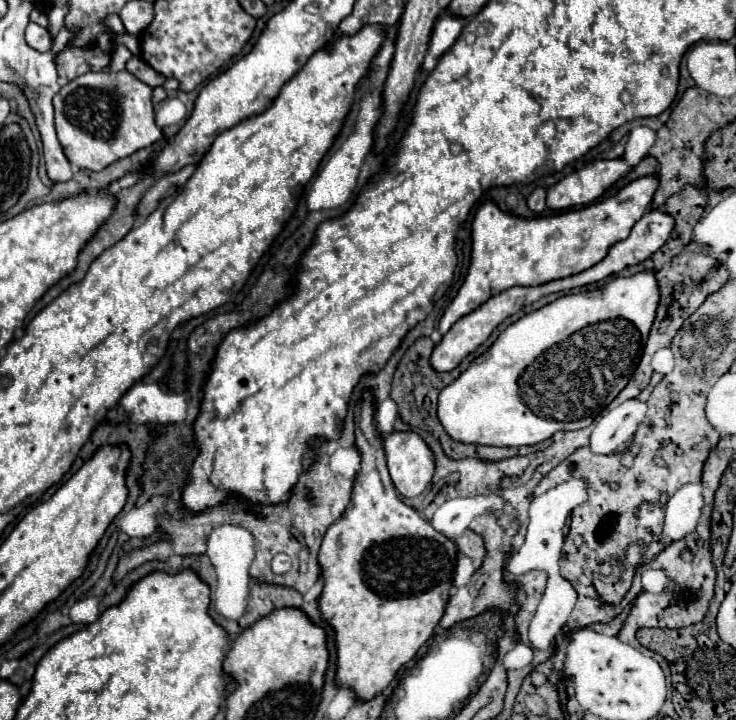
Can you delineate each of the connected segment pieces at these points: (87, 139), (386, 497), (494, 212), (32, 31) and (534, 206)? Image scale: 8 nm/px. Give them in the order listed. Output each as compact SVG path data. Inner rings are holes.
M127 70L87 72L67 82L53 98L59 144L75 168L103 170L129 154L151 146L163 134L155 124L151 88Z
M365 392L363 400L355 408L355 436L357 450L361 454L361 470L355 478L357 484L353 488L349 508L343 512L341 520L337 520L337 524L333 524L325 534L317 558L323 578L319 612L323 620L335 630L335 684L337 688L353 690L359 702L371 700L379 692L383 692L395 678L397 670L407 664L431 638L449 600L457 564L455 544L447 536L437 532L425 518L421 518L415 508L405 506L399 500L395 486L389 482L385 454L381 450L381 440L375 424L375 408L371 400L371 392Z
M643 176L637 178L629 184L625 184L617 194L603 198L599 202L593 202L589 206L583 208L575 208L569 212L561 212L561 214L553 214L553 216L539 216L533 220L525 220L519 216L511 216L501 212L493 202L485 202L475 218L473 218L473 260L471 260L471 270L463 282L463 286L459 288L457 296L453 298L453 302L447 306L445 314L439 320L439 332L445 334L459 318L463 318L465 314L473 312L475 308L479 308L483 302L487 302L491 296L513 288L513 286L539 286L557 278L567 278L573 274L579 274L591 266L595 266L597 262L601 262L609 248L621 240L625 240L633 228L633 224L647 212L647 208L651 206L653 194L659 186L659 178L653 176Z
M29 22L29 24L27 24L25 40L27 40L27 44L29 44L31 48L35 48L35 50L39 50L39 52L51 50L51 44L53 44L49 32L47 32L45 28L41 28L39 24L35 24L35 22Z
M537 188L529 198L527 198L527 206L529 210L533 210L535 214L541 214L545 210L545 190Z

